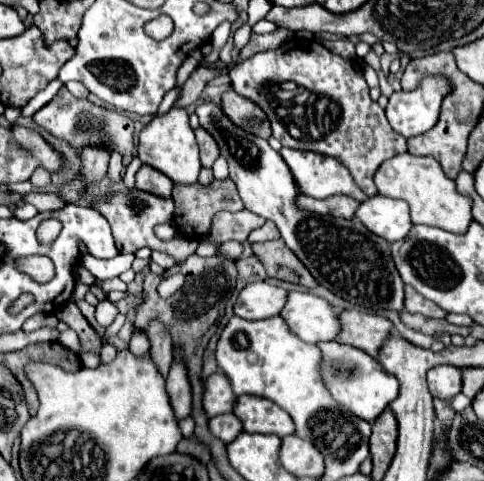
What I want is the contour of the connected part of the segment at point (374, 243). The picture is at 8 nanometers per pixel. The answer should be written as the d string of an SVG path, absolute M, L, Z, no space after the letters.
M201 104L197 116L201 126L217 140L221 156L227 156L229 178L237 184L245 208L277 224L283 242L305 264L317 284L329 288L347 302L373 312L403 310L403 280L395 268L391 244L387 240L369 232L357 218L343 220L299 208L295 200L301 190L281 154L273 150L267 140L231 124L219 104Z

